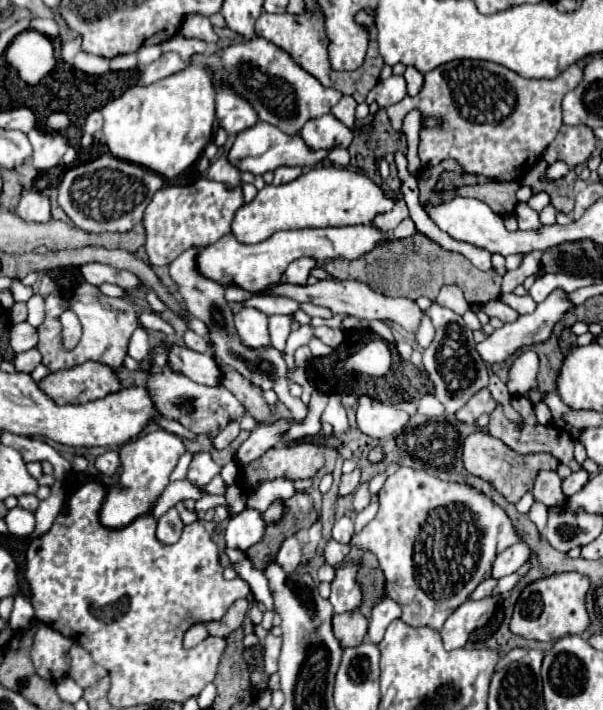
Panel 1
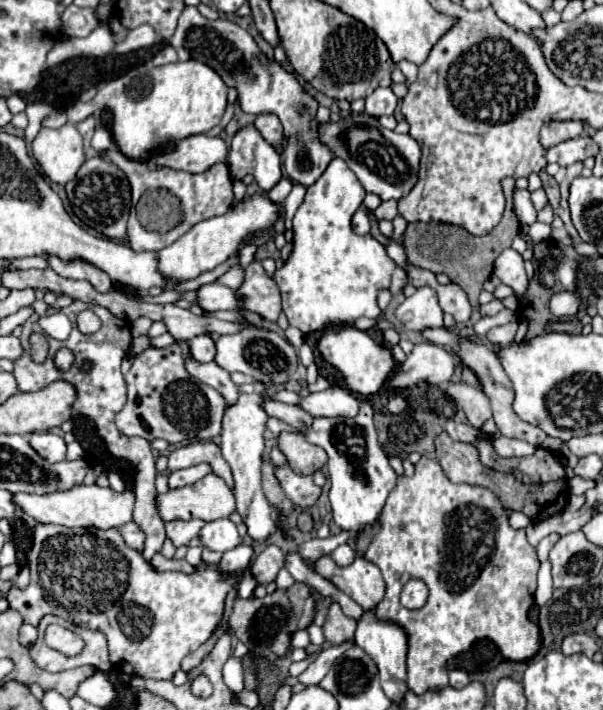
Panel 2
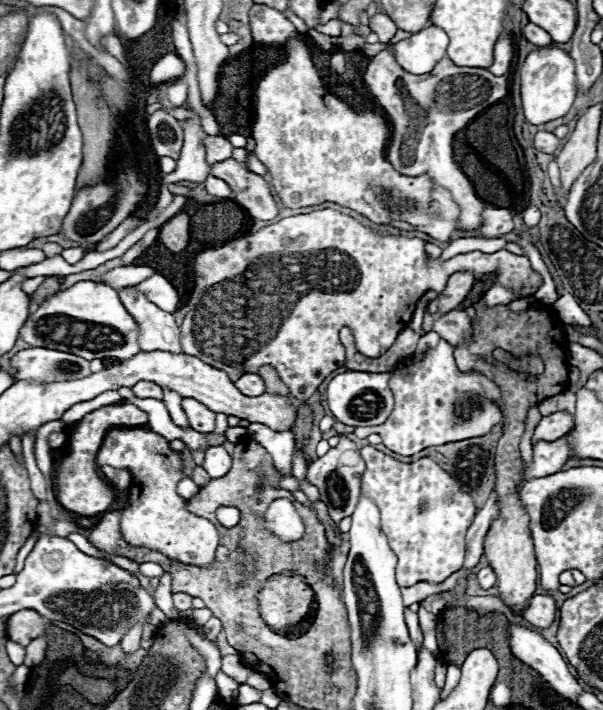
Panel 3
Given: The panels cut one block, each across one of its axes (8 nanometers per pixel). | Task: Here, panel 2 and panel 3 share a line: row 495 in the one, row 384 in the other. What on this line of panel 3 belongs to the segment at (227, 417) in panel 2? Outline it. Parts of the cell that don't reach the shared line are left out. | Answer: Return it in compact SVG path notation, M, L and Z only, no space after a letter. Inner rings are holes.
M242 374L236 380L236 388L240 388L240 392L244 392L244 396L260 396L266 392L264 380L258 374Z

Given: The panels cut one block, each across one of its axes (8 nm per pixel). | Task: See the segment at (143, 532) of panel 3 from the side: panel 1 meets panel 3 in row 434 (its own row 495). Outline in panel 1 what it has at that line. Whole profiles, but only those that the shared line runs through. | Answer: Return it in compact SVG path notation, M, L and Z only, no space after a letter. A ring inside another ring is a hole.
M166 430L148 432L146 436L140 436L132 442L122 444L120 446L120 474L118 474L118 480L106 492L104 504L100 508L100 522L106 528L124 528L134 518L150 512L158 496L168 486L170 472L174 470L178 458L184 452L186 448L184 448L182 438Z

